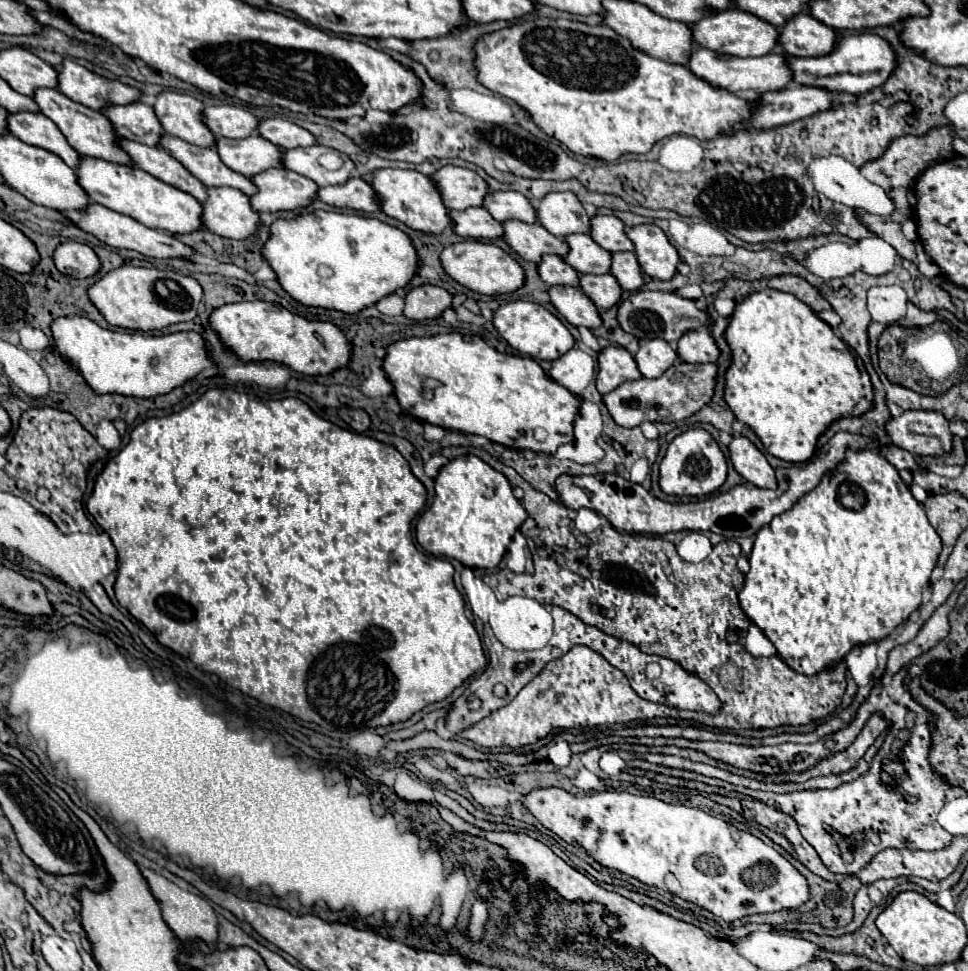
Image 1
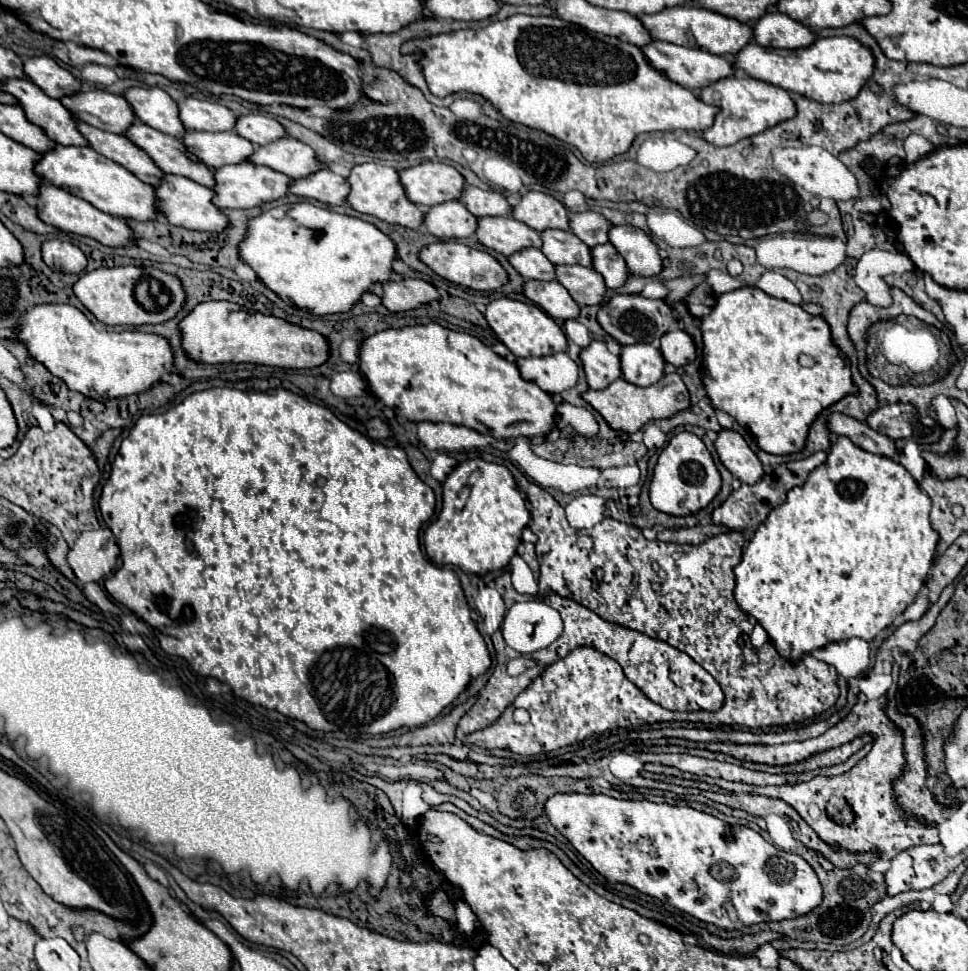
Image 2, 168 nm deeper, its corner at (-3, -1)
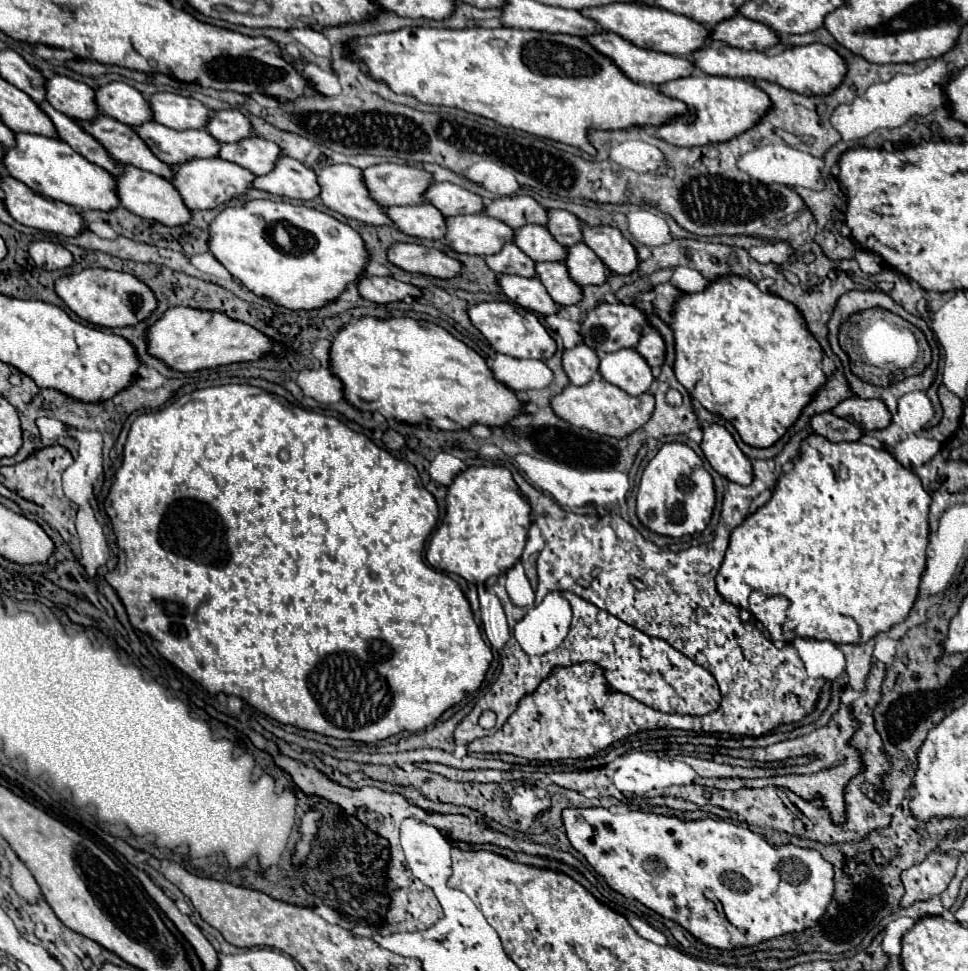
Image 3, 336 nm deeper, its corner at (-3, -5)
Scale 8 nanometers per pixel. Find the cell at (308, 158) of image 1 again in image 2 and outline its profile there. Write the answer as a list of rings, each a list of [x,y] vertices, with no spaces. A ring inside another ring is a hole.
[[[283,138],[265,146],[255,146],[249,162],[267,166],[289,178],[305,178],[311,172],[325,168],[325,164],[317,160],[313,150],[295,138]]]

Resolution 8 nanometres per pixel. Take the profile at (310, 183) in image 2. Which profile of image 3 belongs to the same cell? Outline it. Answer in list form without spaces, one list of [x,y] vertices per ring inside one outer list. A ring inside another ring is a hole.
[[[289,156],[279,158],[279,164],[275,164],[275,168],[267,176],[257,176],[253,186],[269,194],[295,200],[315,200],[321,192],[317,172]]]

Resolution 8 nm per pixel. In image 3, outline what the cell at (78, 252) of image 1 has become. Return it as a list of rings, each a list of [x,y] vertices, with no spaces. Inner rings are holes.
[[[33,242],[29,244],[29,254],[35,260],[35,264],[39,264],[45,270],[63,270],[73,266],[73,254],[55,242]]]

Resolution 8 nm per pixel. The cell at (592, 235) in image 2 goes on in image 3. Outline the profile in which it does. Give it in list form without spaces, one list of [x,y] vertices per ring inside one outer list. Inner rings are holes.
[[[547,210],[551,220],[547,230],[555,236],[555,240],[559,240],[563,246],[575,246],[579,242],[583,242],[583,222],[567,212],[567,210]]]

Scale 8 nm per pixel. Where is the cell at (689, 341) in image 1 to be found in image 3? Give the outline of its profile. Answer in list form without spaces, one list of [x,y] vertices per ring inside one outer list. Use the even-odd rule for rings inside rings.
[[[647,326],[643,330],[643,340],[639,340],[639,344],[637,344],[635,350],[647,360],[647,364],[651,366],[651,370],[661,368],[663,362],[665,362],[665,356],[667,356],[665,340],[659,334],[659,330],[653,328],[653,326]]]

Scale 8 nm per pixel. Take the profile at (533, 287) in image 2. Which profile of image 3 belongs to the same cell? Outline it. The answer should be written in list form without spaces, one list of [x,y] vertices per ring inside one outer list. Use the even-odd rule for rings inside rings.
[[[499,276],[499,284],[505,292],[505,296],[531,312],[549,316],[559,312],[559,304],[551,300],[547,288],[539,284],[539,278],[521,278],[521,276]]]

